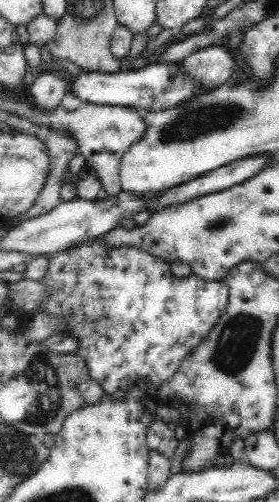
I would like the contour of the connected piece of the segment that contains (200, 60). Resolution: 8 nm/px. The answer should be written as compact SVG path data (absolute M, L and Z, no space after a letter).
M224 45L202 48L176 64L184 66L210 90L222 87L234 73L234 56Z

